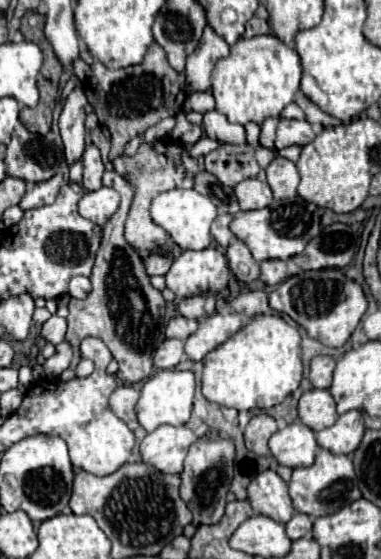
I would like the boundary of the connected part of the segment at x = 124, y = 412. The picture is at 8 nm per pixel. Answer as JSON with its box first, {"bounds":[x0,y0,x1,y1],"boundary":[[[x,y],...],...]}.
{"bounds":[110,385,140,425],"boundary":[[[118,385],[112,395],[110,395],[110,407],[112,411],[128,425],[132,425],[136,421],[136,413],[134,407],[138,403],[140,391],[132,385]]]}

